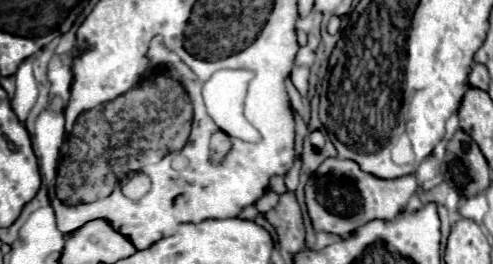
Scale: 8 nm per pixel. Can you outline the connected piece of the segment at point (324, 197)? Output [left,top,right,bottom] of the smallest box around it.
[306,158,416,238]

